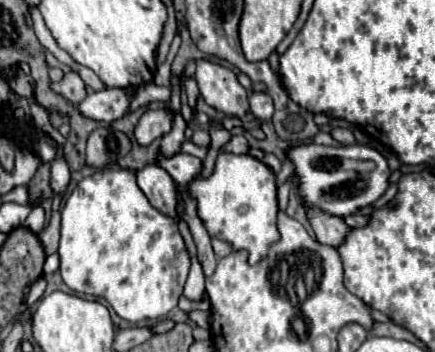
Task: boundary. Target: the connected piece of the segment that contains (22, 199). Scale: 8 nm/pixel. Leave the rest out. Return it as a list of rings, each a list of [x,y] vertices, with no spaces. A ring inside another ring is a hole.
[[[19,186],[17,192],[9,192],[3,196],[3,202],[17,202],[17,204],[29,204],[29,188],[27,186]]]

